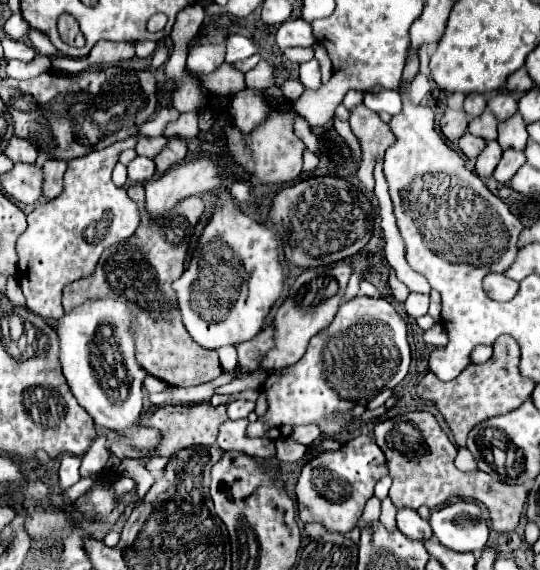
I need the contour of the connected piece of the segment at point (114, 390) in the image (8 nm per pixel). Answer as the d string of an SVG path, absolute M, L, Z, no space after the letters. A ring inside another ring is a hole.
M102 298L86 300L84 304L64 312L54 324L60 338L60 366L64 378L76 396L78 404L92 416L92 420L114 430L136 448L154 448L160 440L158 430L140 426L142 386L148 376L134 356L134 312L122 300Z

